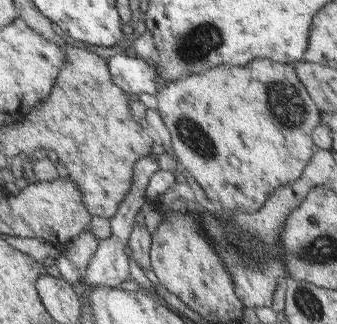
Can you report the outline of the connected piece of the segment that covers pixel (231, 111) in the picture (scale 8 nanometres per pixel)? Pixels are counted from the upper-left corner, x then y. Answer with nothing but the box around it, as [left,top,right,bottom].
[154,58,321,212]

